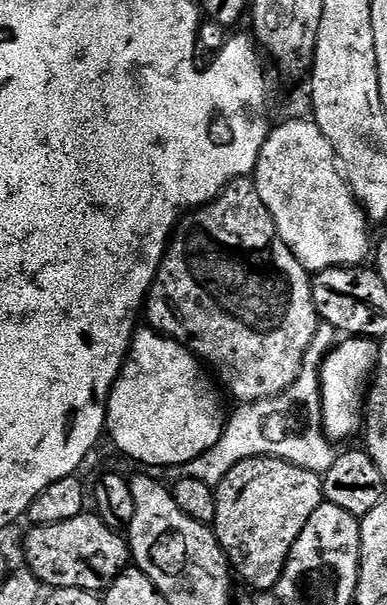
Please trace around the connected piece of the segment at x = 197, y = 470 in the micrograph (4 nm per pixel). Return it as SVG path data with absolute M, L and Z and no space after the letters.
M304 366L293 381L291 388L284 391L283 394L274 395L256 403L244 403L236 406L236 408L232 415L230 412L217 445L213 445L213 449L201 453L201 457L189 461L184 467L170 468L169 475L171 475L172 480L192 479L193 481L205 481L205 485L216 488L227 476L229 469L233 469L233 465L237 465L246 459L280 459L286 463L297 465L301 469L309 469L313 473L322 476L329 469L333 469L337 448L335 448L336 444L328 439L326 433L323 432L323 406L319 403L318 366Z

